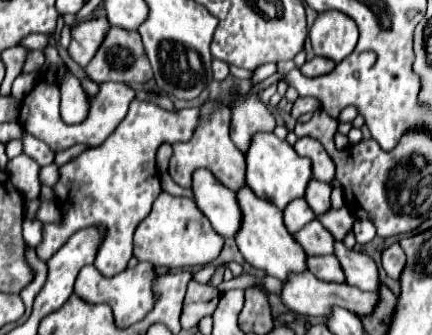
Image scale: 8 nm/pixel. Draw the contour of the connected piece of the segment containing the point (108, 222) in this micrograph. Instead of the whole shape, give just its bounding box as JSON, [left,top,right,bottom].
[37,101,199,277]

